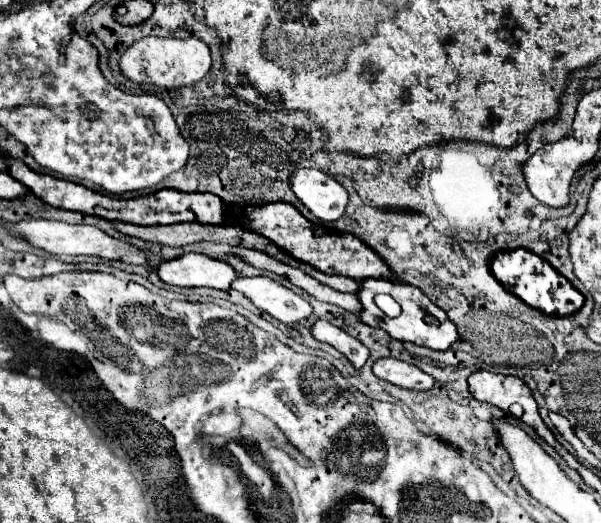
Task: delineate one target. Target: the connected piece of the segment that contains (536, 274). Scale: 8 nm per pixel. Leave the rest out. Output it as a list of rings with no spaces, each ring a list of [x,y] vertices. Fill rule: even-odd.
[[[524,248],[496,254],[490,266],[492,266],[492,274],[506,290],[510,290],[528,306],[548,316],[572,316],[572,312],[578,312],[578,308],[582,308],[584,304],[584,296],[564,276],[560,276],[560,272],[556,272],[550,264],[546,264],[546,260]]]

